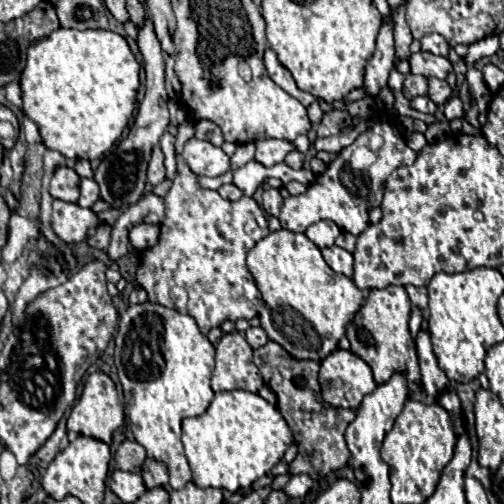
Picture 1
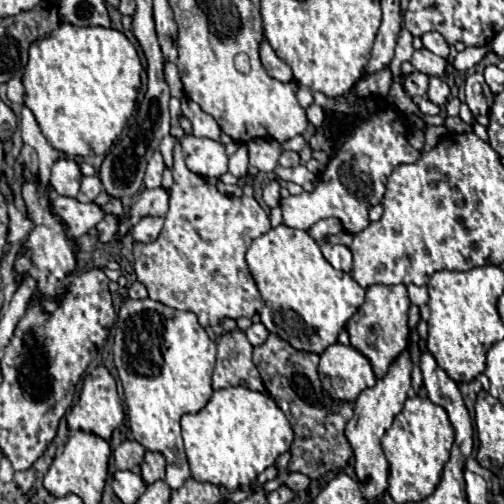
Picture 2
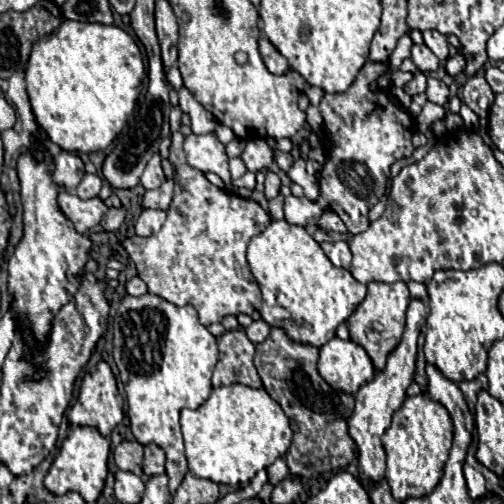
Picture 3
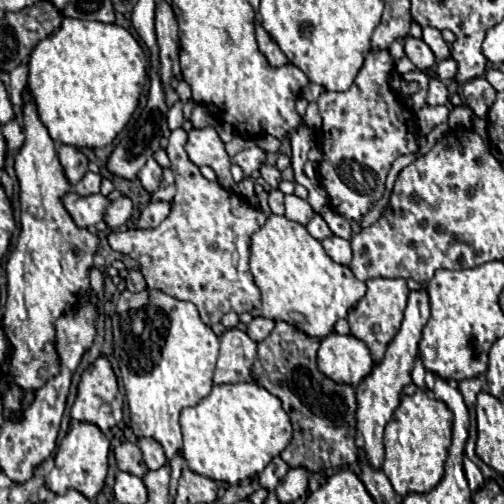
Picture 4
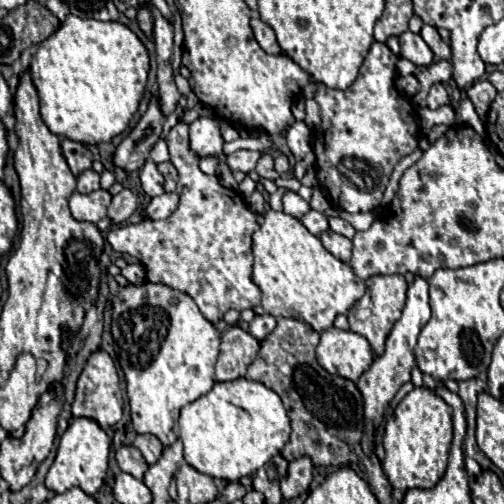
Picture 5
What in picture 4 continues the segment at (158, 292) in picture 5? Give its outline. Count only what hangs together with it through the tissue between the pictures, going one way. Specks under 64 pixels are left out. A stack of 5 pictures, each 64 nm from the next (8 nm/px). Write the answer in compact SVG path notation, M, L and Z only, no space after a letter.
M124 290L116 302L116 312L112 316L112 332L114 332L114 356L120 366L120 374L126 388L126 400L130 412L130 426L134 434L152 436L158 440L166 452L168 464L172 468L170 494L176 494L176 482L182 472L184 458L178 454L182 448L182 434L178 416L186 406L196 406L208 392L212 390L212 374L218 358L218 336L212 332L208 324L202 322L198 308L192 302L182 302L172 298L162 290L142 290L130 292Z

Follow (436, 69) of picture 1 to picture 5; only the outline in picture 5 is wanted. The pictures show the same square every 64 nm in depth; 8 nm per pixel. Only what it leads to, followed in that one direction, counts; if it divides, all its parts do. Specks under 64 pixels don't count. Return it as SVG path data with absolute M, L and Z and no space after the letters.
M406 30L398 36L398 42L400 42L400 58L406 58L416 66L430 66L432 64L434 54L428 48L428 44L422 40L420 34Z

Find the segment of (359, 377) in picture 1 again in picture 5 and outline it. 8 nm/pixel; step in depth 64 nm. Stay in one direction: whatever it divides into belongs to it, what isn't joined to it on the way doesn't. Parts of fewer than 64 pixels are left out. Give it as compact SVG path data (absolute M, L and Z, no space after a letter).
M332 326L320 334L316 356L318 364L330 374L356 382L356 376L360 376L360 372L372 364L374 352L364 336Z

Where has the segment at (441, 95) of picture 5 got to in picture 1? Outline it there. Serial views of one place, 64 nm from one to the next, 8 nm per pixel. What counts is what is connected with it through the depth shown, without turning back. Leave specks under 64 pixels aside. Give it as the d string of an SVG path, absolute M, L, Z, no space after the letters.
M428 78L428 98L436 104L446 104L452 94L452 88L448 86L446 80L438 78Z

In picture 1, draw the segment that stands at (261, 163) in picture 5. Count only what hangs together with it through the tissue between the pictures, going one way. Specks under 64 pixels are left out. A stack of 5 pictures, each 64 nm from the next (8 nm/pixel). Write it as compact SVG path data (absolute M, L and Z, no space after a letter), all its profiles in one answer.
M268 188L264 190L264 210L270 214L270 216L278 216L280 214L280 204L282 204L282 196L278 192L278 188Z

